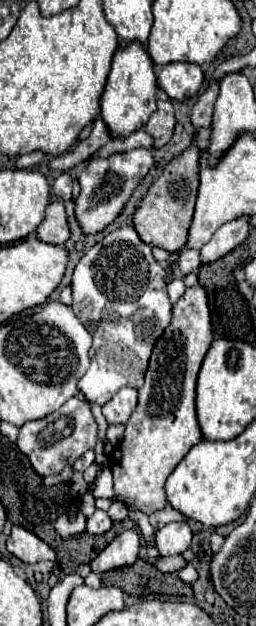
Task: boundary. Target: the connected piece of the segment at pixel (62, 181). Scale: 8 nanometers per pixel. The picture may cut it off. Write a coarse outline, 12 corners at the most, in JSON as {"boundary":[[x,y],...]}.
{"boundary":[[60,174],[52,190],[60,200],[72,200],[72,178]]}

